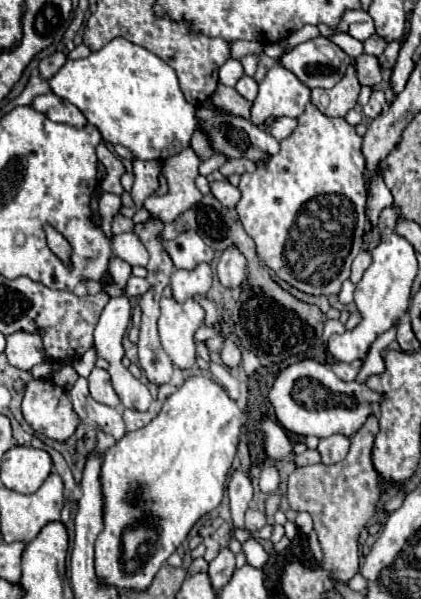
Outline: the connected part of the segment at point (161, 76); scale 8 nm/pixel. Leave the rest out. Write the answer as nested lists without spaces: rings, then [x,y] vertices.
[[[124,37],[112,39],[106,47],[86,59],[68,59],[48,81],[50,89],[74,103],[98,127],[104,143],[124,145],[136,159],[168,159],[190,145],[198,125],[196,107],[180,91],[176,71],[152,51],[130,43]]]

